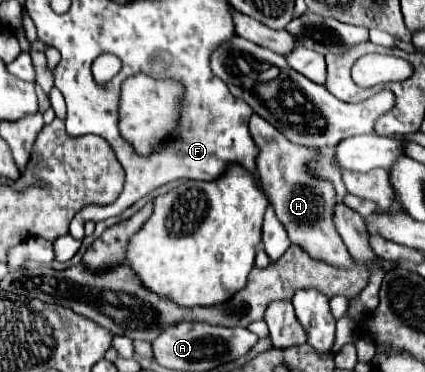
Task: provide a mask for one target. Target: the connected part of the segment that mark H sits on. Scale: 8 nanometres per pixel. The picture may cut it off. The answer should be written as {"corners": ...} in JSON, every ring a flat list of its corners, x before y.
{"corners":[[259,115,251,117,249,129,251,129,253,141,261,149,257,157,259,181,269,201,273,203,277,217,281,219,281,223,285,223,291,243,309,251,313,259,321,259,337,267,351,267,353,265,351,255,347,247,341,243,341,237,337,237,337,231,333,227,333,207,335,207,333,185,311,177,305,167,307,161,315,155,315,151,289,143,281,133,275,131,273,125,265,123,265,119,261,119]]}

